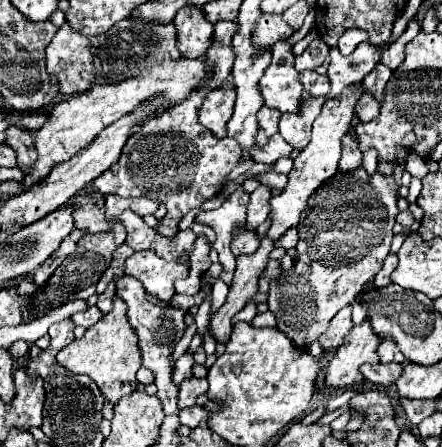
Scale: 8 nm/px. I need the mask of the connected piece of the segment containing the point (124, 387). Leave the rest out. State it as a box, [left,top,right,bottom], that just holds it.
[56,295,142,403]

